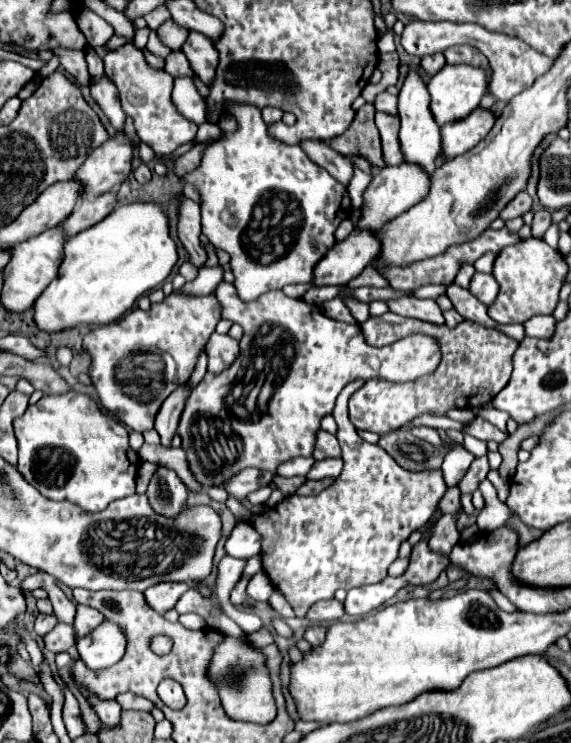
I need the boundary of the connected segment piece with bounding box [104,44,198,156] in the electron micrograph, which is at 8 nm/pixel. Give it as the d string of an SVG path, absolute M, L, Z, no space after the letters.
M126 44L118 50L112 50L104 58L104 72L112 76L112 82L118 86L122 110L134 120L136 134L146 142L158 156L172 154L178 146L186 144L196 136L198 126L186 120L172 102L172 76L166 70L154 70L144 60L144 52L134 44Z

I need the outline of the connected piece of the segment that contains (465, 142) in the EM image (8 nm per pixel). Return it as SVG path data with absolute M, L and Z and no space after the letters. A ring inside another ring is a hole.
M476 108L476 112L472 112L472 116L466 116L466 120L456 120L456 124L444 124L440 128L442 152L448 158L468 152L480 140L486 138L486 134L492 130L494 122L496 122L496 114L492 110Z

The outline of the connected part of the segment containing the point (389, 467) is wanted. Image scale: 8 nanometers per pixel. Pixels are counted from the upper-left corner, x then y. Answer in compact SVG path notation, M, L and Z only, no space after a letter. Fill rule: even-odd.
M364 380L350 382L340 392L334 408L338 424L336 438L342 446L344 470L342 474L318 496L288 496L268 512L242 518L252 524L262 536L262 568L270 578L270 584L288 600L294 614L304 618L308 608L318 600L334 598L338 588L352 590L364 584L376 584L388 576L388 566L398 558L400 544L418 528L426 526L432 512L436 512L440 498L444 496L442 472L410 472L396 464L380 446L364 442L352 422L348 420L348 398L364 384Z

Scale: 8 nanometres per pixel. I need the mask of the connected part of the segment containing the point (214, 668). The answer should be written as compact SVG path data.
M222 632L222 642L214 648L208 666L208 680L218 688L222 708L232 720L268 724L276 718L276 702L272 696L272 680L270 670L266 668L266 656L254 648L246 636L234 638Z

